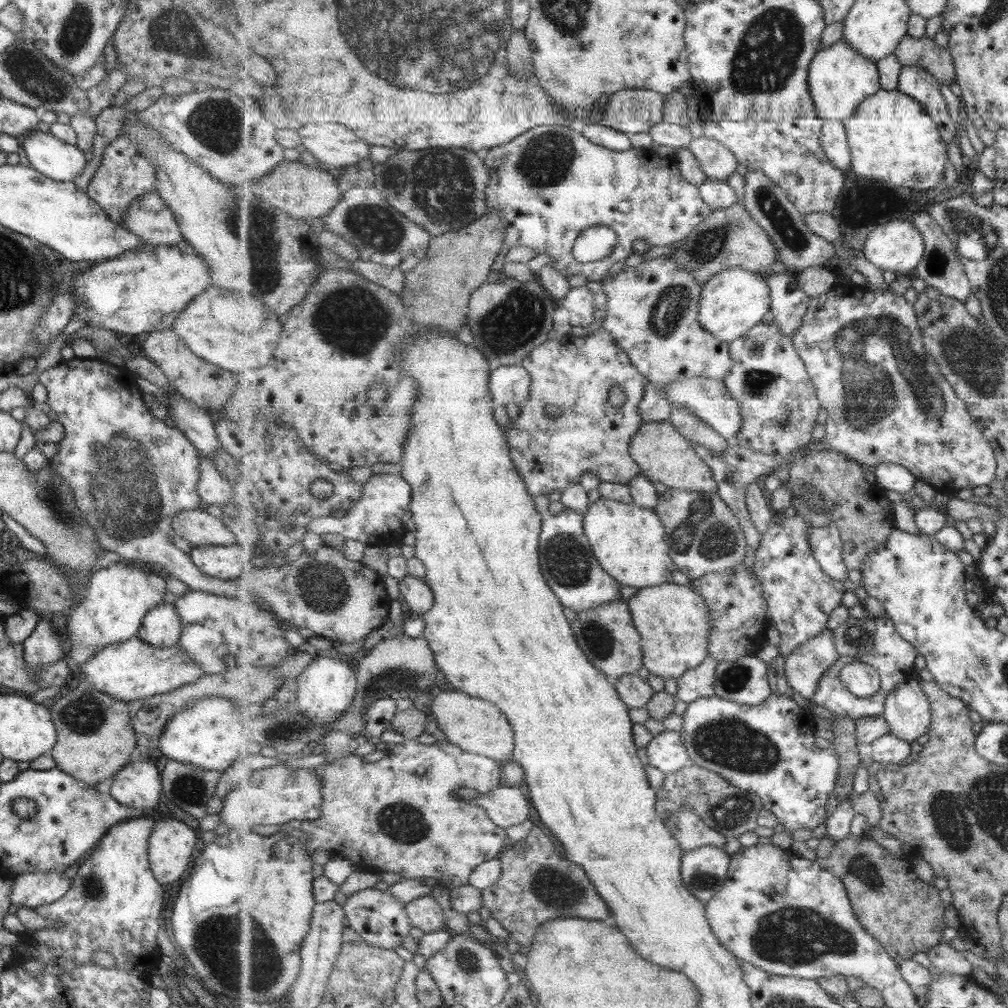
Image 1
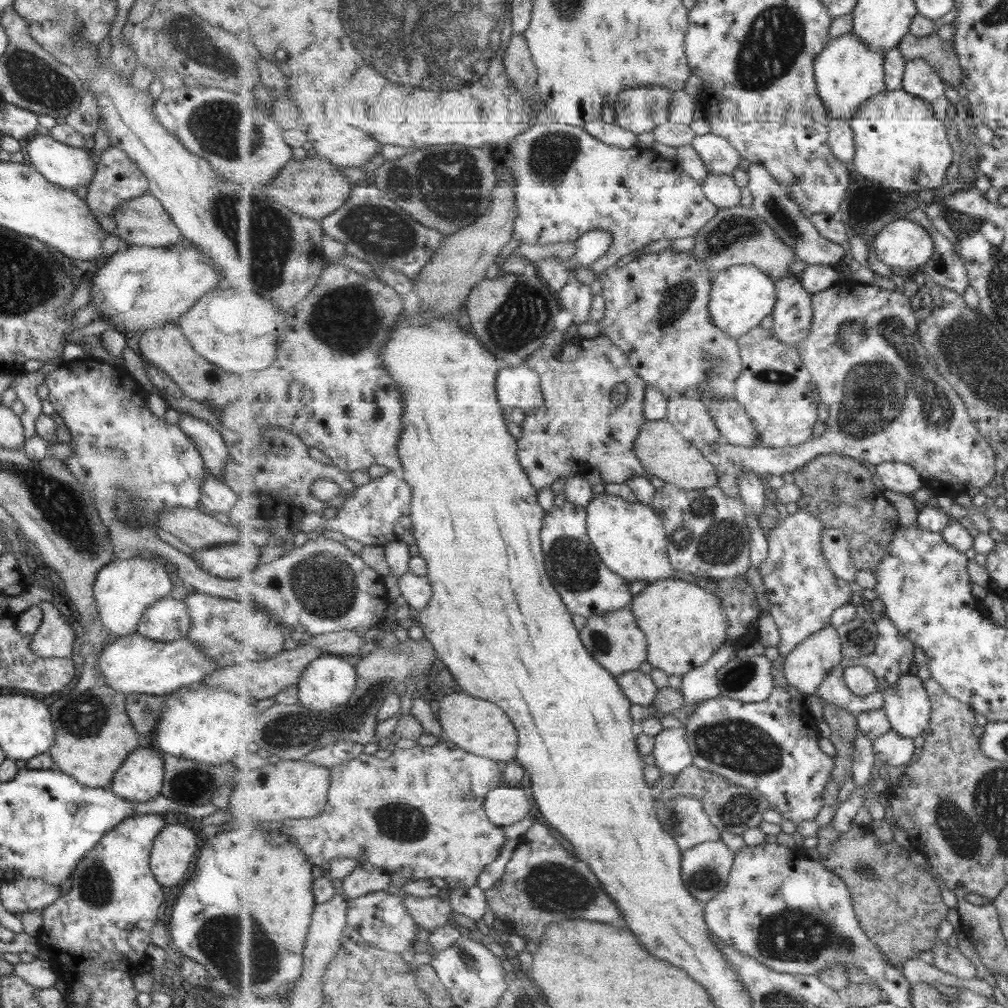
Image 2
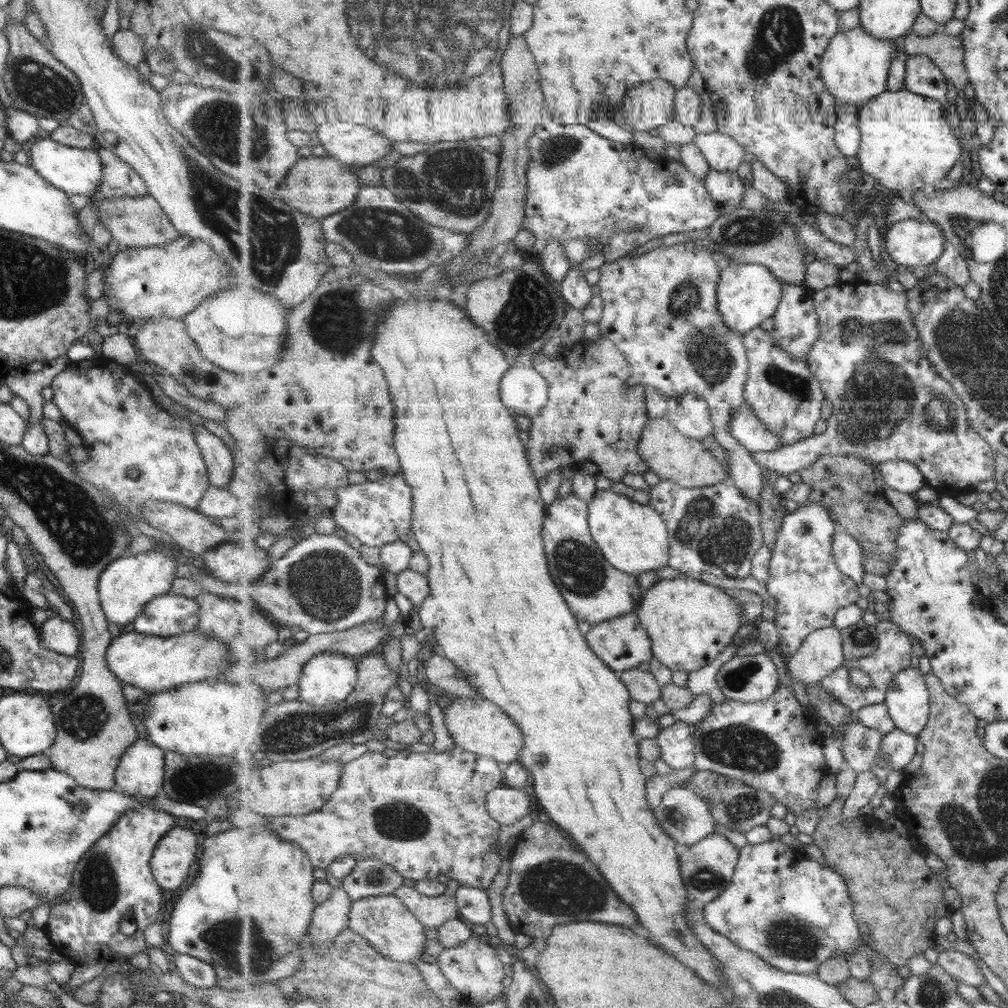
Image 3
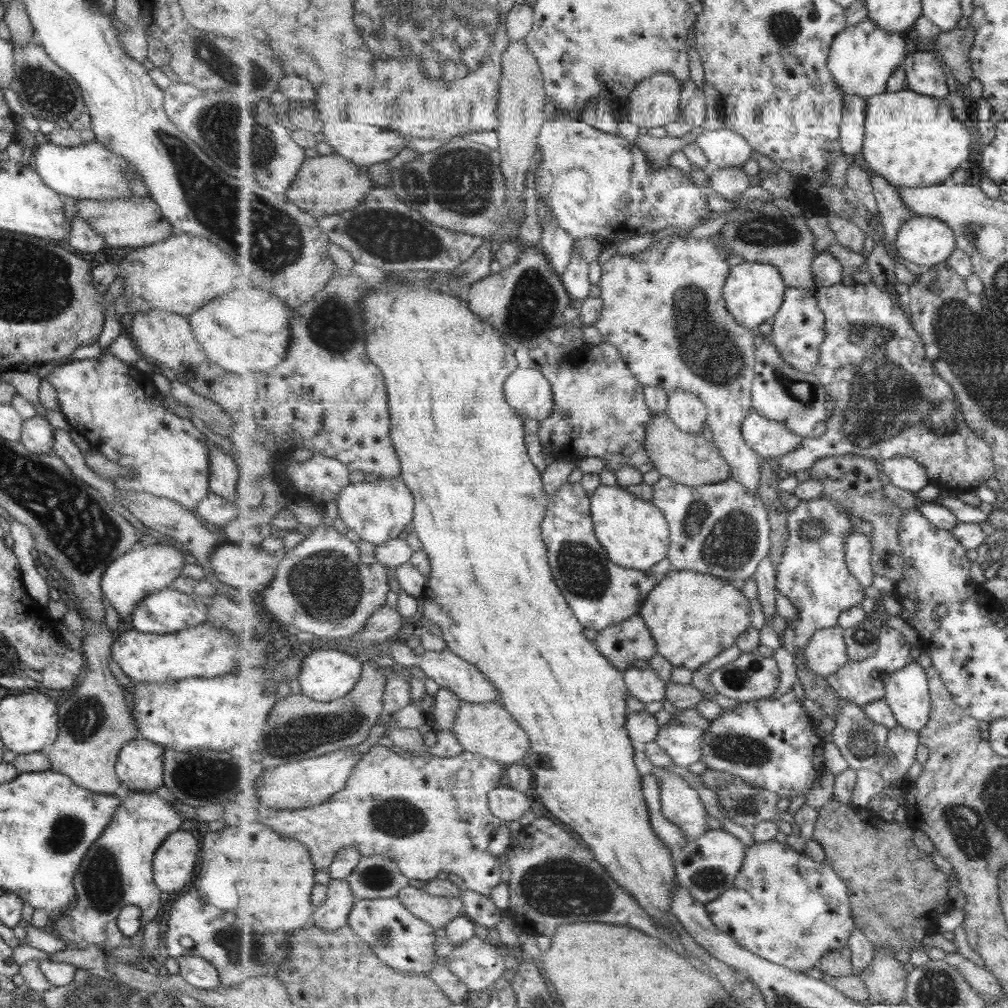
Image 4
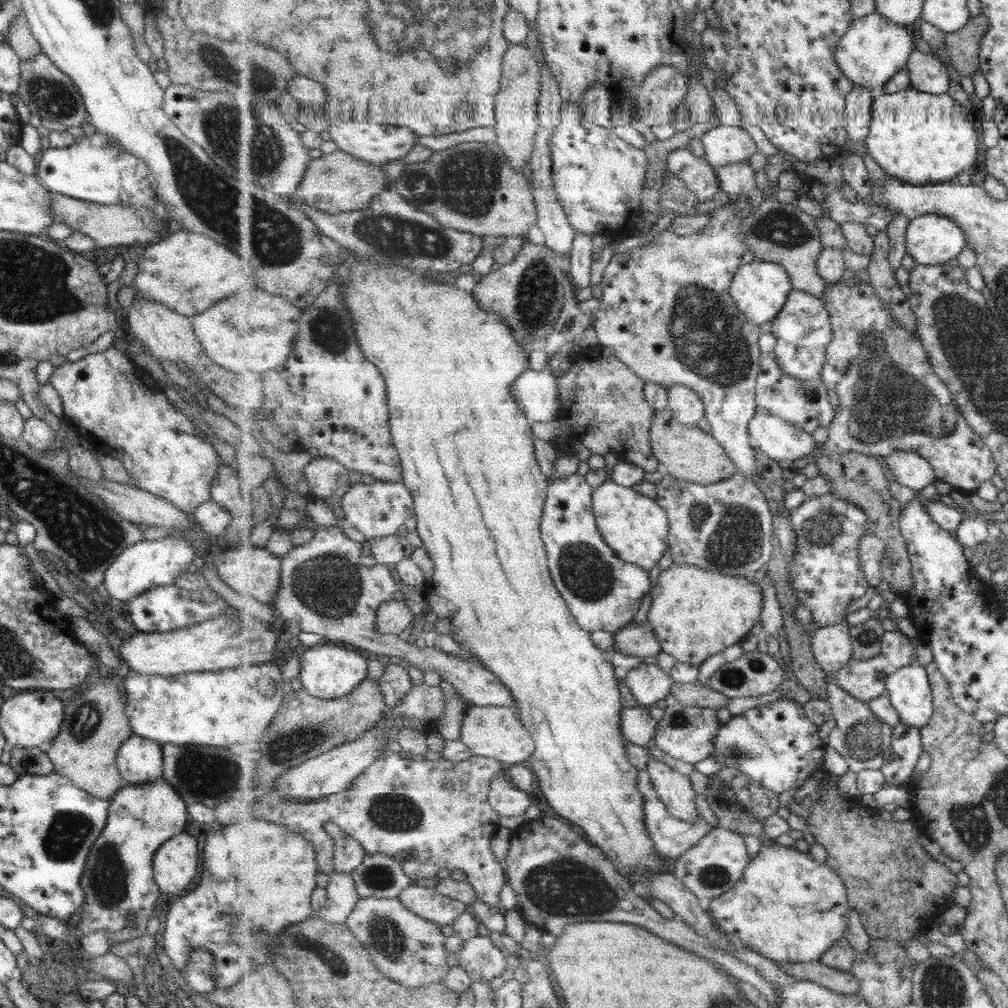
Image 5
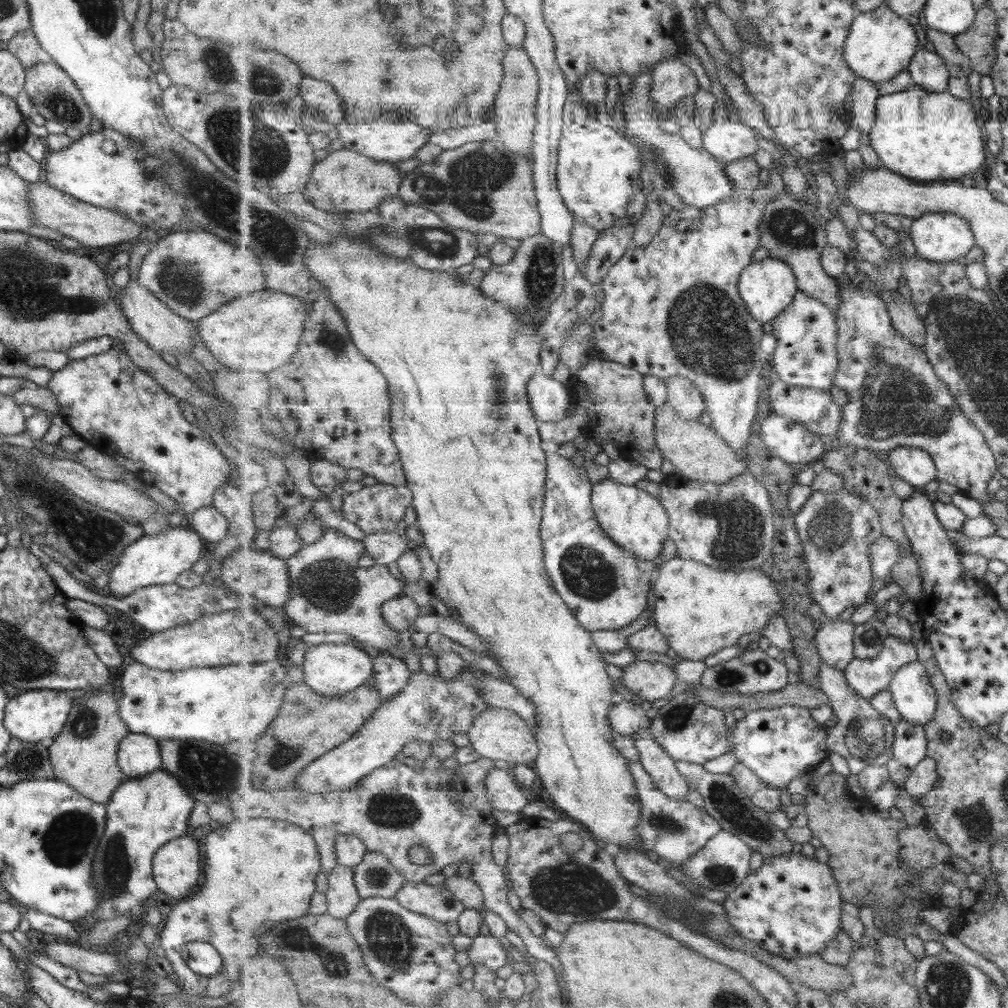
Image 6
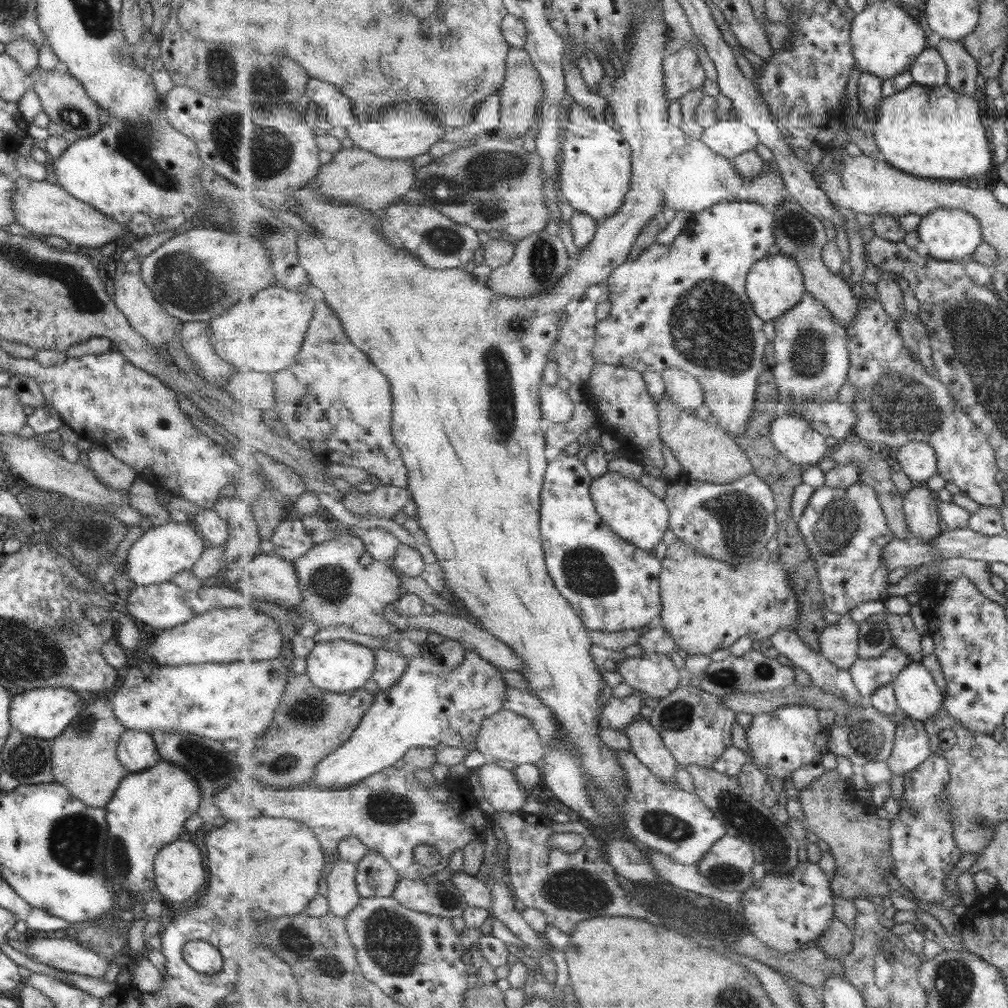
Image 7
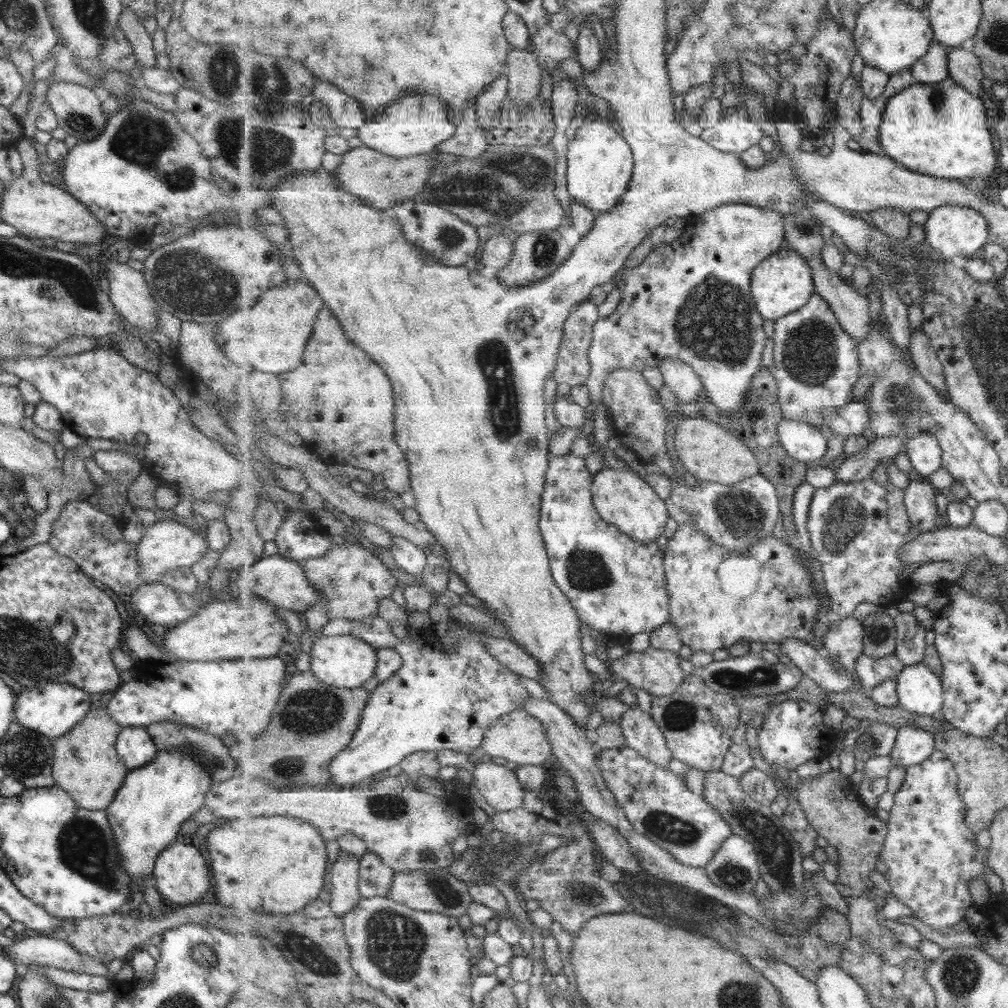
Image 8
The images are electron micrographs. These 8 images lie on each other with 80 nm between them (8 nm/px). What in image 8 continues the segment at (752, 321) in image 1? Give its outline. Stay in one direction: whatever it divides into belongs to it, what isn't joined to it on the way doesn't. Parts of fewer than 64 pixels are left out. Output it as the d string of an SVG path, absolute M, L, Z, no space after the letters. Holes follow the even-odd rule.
M779 249L770 259L763 260L763 263L755 268L752 276L751 288L758 311L765 319L773 321L789 315L790 312L798 311L799 308L805 307L816 293L814 280L815 272L807 263L807 258L796 250Z

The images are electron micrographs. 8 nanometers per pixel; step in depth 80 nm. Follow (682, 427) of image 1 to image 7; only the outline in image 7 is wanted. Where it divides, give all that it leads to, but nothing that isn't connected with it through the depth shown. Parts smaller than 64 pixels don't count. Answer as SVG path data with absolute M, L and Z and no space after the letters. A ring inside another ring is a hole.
M668 368L662 375L670 399L685 410L692 413L705 403L702 384L692 374L680 368Z

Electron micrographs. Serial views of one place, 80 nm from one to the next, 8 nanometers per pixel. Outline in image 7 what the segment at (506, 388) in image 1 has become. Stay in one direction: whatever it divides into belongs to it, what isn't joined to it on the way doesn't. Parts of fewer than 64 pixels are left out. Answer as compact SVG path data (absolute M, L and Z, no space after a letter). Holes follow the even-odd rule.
M540 382L540 407L546 423L569 422L573 418L575 405L566 391L559 386Z

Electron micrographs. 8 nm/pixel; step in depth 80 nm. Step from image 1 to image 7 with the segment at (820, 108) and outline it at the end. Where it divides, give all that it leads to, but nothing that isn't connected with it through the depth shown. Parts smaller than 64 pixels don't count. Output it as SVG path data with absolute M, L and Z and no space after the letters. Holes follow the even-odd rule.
M879 1L871 6L865 6L851 21L851 44L857 68L883 80L894 78L909 70L915 59L933 40L928 28L919 25L913 11L906 10L893 1Z

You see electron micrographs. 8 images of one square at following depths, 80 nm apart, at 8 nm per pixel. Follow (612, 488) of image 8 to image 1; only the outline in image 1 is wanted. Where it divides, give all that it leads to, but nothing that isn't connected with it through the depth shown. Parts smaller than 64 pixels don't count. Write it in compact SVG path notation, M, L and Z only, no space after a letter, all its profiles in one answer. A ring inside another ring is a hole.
M600 497L590 504L584 516L586 533L595 556L602 567L622 586L635 586L641 589L660 586L667 582L690 586L691 577L679 570L670 555L666 528L655 510L637 506L634 502L629 504Z

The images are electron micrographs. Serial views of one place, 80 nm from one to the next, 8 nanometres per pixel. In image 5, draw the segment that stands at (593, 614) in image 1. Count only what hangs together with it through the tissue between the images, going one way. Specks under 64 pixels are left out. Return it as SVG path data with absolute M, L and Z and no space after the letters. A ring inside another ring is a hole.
M649 622L629 623L616 631L614 650L629 656L657 656L662 651L656 632Z

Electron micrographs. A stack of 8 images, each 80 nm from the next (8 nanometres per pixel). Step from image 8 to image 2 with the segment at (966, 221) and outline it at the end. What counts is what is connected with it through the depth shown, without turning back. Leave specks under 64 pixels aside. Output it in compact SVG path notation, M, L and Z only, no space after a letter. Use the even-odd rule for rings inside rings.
M889 218L880 233L873 237L879 261L893 271L913 274L935 252L933 237L923 226L903 218Z

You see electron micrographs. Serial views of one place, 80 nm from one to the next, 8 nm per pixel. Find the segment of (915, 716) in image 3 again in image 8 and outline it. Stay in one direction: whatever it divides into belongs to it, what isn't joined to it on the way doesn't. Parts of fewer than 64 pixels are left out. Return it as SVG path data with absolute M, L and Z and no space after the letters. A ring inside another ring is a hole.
M925 663L905 666L897 680L899 705L905 710L924 716L942 712L944 689L942 677Z

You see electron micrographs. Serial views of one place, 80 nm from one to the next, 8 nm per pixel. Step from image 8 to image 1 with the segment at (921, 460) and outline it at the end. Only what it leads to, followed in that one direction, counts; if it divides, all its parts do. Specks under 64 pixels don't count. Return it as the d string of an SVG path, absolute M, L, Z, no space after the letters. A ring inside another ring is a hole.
M881 463L873 468L874 481L886 490L898 493L909 492L917 484L919 478L911 469L901 464Z

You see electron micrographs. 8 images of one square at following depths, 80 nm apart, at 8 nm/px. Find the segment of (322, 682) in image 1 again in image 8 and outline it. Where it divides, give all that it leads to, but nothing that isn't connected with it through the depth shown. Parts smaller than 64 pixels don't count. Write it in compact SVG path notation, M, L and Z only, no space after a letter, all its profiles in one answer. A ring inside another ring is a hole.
M322 635L315 639L309 655L311 656L309 670L328 687L360 688L369 678L376 677L378 671L377 649L357 636Z

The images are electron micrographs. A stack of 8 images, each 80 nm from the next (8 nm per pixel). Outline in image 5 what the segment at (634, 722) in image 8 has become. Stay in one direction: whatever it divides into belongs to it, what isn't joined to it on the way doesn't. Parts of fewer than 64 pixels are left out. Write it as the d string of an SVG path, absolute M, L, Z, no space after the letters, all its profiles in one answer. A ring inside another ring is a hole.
M651 744L647 748L650 761L646 771L650 772L659 796L662 797L662 801L667 805L667 809L673 817L683 821L695 821L699 812L697 812L697 804L695 804L695 790L689 776L685 776L659 759L655 759L651 755L653 746L655 744Z

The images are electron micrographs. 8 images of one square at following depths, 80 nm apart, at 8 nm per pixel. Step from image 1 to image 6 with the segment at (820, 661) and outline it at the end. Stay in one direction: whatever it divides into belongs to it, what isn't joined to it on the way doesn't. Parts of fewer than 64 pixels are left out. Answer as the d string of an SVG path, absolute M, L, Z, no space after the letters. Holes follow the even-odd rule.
M824 620L816 636L822 660L844 672L855 658L855 629L856 625L849 620Z

